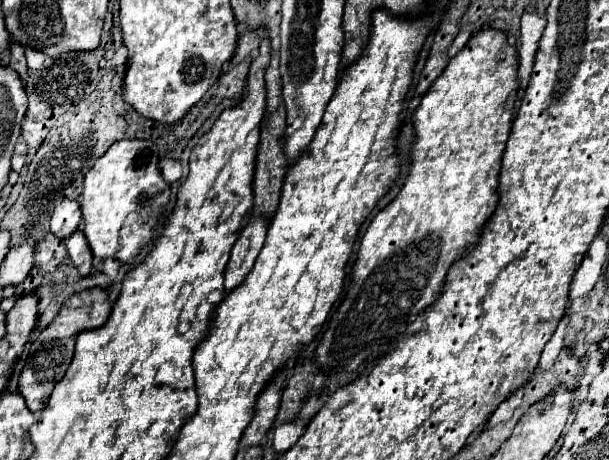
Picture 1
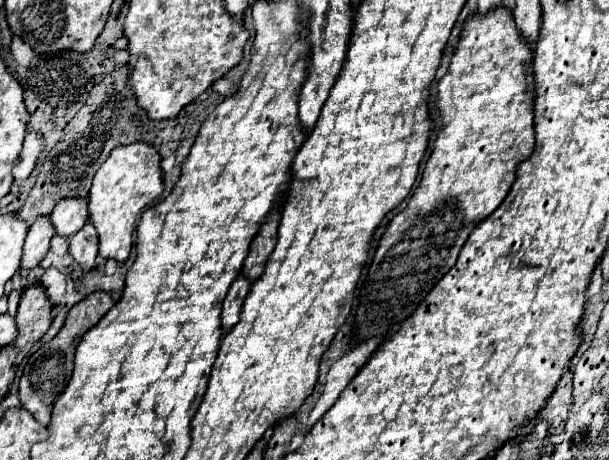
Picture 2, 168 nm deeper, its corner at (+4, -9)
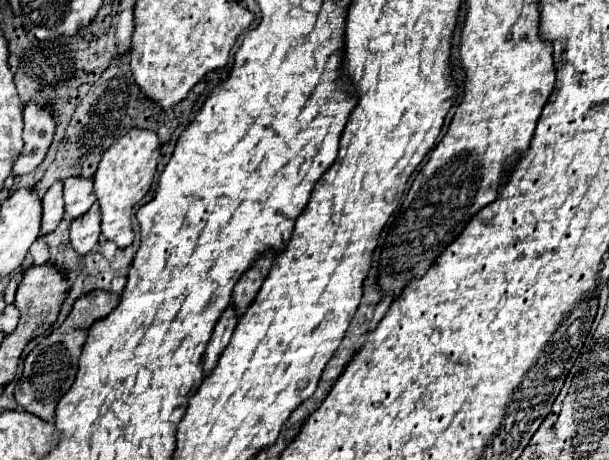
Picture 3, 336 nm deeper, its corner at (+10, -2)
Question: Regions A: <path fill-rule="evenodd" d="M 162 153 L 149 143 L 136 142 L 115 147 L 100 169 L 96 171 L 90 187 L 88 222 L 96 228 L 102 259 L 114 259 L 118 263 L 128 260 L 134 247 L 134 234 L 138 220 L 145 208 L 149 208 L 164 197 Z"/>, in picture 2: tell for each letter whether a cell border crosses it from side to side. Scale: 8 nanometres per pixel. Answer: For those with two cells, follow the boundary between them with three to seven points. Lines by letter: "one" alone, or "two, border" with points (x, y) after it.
A: one

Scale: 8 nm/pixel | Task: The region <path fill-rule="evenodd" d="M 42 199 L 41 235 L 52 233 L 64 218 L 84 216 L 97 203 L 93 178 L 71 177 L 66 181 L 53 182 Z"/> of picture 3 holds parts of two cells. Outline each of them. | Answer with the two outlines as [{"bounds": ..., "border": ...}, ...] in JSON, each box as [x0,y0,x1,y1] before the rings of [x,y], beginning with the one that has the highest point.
[{"bounds":[63,178,97,220],"border":[[[66,178],[63,187],[63,201],[65,202],[65,218],[67,220],[84,216],[88,209],[97,203],[93,178]]]},{"bounds":[41,181,65,235],"border":[[[64,181],[53,182],[42,199],[41,235],[52,233],[65,218],[65,202],[63,201]]]}]

